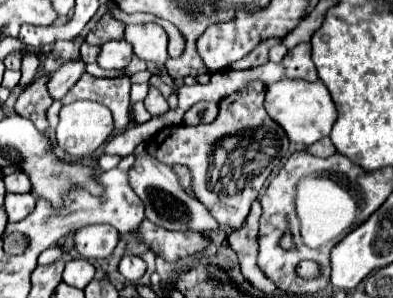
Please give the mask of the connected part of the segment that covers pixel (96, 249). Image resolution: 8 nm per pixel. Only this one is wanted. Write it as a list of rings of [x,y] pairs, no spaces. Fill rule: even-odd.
[[[99,223],[99,225],[85,225],[75,231],[73,243],[81,257],[85,259],[105,259],[113,253],[117,245],[119,233],[115,227]]]

